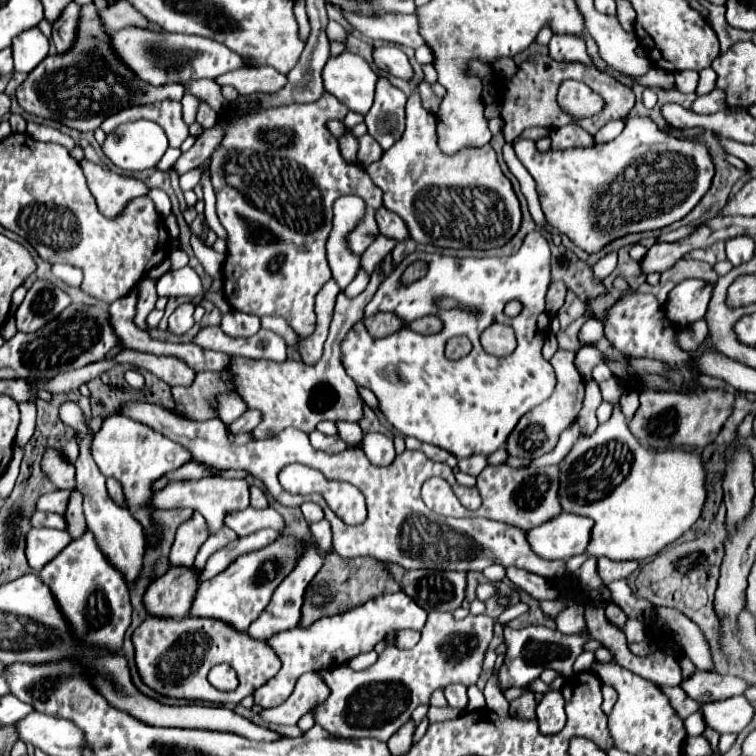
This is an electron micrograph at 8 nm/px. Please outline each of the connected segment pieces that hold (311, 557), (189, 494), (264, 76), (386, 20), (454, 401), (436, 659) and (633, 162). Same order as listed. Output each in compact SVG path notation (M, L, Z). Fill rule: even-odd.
M307 549L303 553L303 557L299 559L297 567L283 579L283 583L275 589L273 593L273 599L269 603L269 607L259 615L257 621L251 623L251 627L247 629L247 633L255 639L269 639L281 631L287 631L287 629L295 629L299 625L299 619L301 619L301 605L303 605L303 595L305 595L305 589L309 585L309 581L317 575L317 571L321 569L323 565L323 559L313 551L313 549Z
M207 477L199 481L177 481L153 495L153 507L155 509L191 507L207 519L209 531L215 533L223 525L223 517L227 513L249 507L249 483L245 479L225 479L225 477Z
M263 67L263 69L239 69L239 71L231 71L225 75L219 75L219 79L215 79L217 85L233 85L239 95L255 95L255 93L277 93L283 89L283 85L287 83L287 77L275 73L275 69L271 67Z
M343 13L343 17L355 29L359 29L363 35L367 35L371 39L397 43L397 45L405 45L411 49L417 49L425 43L421 33L419 33L419 21L415 15L395 17L395 15L387 13L383 17L373 19L373 17L359 17L353 13Z
M537 231L525 237L515 255L501 259L459 259L441 253L415 251L393 269L365 307L365 313L399 313L403 329L389 337L373 339L363 321L355 323L341 341L341 363L345 373L359 387L367 387L377 395L381 413L403 435L439 445L451 451L457 459L475 453L491 455L505 445L517 421L543 403L555 389L555 369L541 355L543 343L549 335L549 315L545 311L545 293L549 283L549 243ZM415 259L427 263L427 275L411 285L399 285L401 273ZM443 297L451 297L481 311L479 315L471 315L465 309L437 309L437 301ZM513 299L521 301L523 309L517 317L507 317L503 309ZM431 313L439 315L445 323L445 329L439 335L425 337L407 329L411 321ZM491 323L507 323L515 329L519 345L511 355L493 357L485 353L485 349L473 347L465 359L451 361L445 357L445 343L451 337L467 335L469 339L479 339Z
M431 611L421 631L421 641L413 649L397 649L395 633L387 633L385 651L371 667L353 671L341 665L339 669L321 673L327 685L331 685L331 697L313 711L315 721L335 737L373 737L389 741L389 737L411 719L417 705L429 705L429 697L435 689L443 689L451 683L475 685L493 639L493 623L489 615L469 615L459 621L451 613Z
M627 117L621 135L605 145L565 151L539 151L535 147L535 141L519 139L515 143L515 155L537 183L537 193L547 223L555 231L567 235L577 247L581 247L589 255L601 251L611 241L629 233L663 229L683 219L707 193L715 175L715 165L703 145L665 135L649 117Z

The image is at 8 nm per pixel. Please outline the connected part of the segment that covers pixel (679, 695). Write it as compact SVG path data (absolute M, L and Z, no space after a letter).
M665 687L661 691L669 699L669 703L675 709L675 713L677 713L679 719L687 719L691 713L699 711L699 703L693 701L681 687Z

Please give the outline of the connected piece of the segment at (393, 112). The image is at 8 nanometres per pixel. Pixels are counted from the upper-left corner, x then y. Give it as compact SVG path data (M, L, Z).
M385 77L379 79L375 89L375 103L365 115L369 135L387 151L395 145L405 129L405 93L393 87Z

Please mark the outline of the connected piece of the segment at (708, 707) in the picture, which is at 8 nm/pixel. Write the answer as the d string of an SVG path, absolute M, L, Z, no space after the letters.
M739 695L727 701L713 701L713 703L701 705L701 715L705 725L721 735L739 733L751 721L753 707L743 695Z

